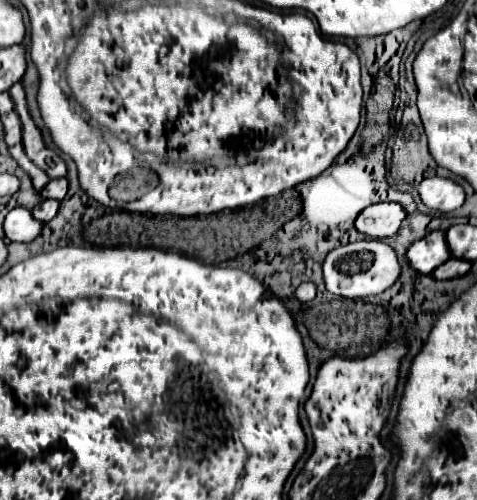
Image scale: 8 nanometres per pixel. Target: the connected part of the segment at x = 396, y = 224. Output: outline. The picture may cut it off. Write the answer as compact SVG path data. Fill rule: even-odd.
M375 203L363 209L363 213L357 217L355 227L359 233L373 237L373 239L383 239L391 237L399 231L403 219L407 217L405 209L399 203Z

